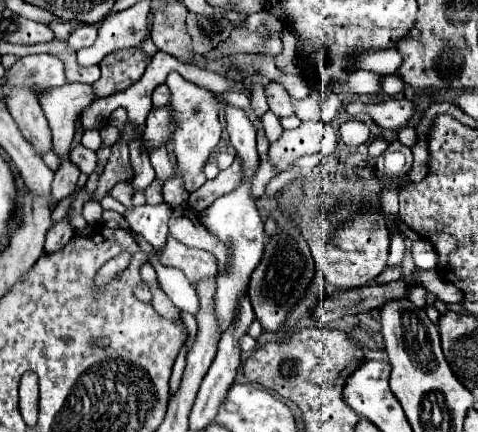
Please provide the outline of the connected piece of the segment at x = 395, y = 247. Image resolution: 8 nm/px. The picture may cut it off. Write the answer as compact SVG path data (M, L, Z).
M397 231L391 235L391 251L389 251L389 267L395 267L403 261L403 253L405 253L405 235L403 231Z

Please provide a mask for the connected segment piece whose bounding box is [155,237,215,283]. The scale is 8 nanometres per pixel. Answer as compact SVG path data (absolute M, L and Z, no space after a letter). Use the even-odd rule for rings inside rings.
M169 237L167 247L161 253L155 253L165 267L179 267L191 283L201 281L203 277L215 275L215 257L203 249L191 249Z

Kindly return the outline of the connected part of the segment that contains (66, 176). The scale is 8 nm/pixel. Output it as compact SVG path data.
M63 161L61 169L55 173L55 179L51 183L51 197L55 197L55 203L63 201L75 191L77 179L79 179L79 169L71 161Z

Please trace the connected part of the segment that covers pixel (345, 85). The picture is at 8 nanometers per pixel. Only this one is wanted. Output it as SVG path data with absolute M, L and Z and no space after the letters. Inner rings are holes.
M355 71L347 75L347 81L331 83L331 91L341 97L341 103L347 103L361 95L379 91L379 77L369 71Z

